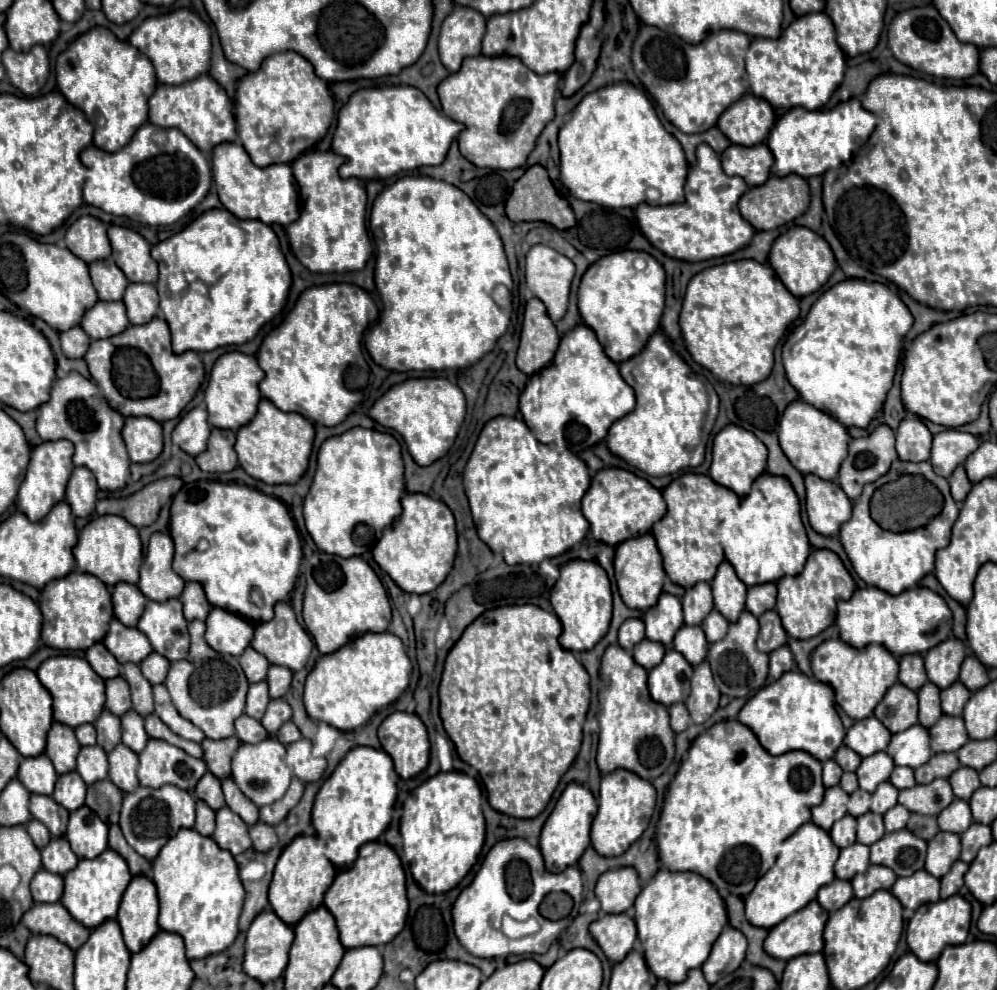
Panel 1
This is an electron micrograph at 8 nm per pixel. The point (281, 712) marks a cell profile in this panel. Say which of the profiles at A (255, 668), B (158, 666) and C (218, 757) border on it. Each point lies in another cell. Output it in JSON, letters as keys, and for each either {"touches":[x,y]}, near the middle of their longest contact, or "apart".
{"A":"apart","B":"apart","C":"apart"}

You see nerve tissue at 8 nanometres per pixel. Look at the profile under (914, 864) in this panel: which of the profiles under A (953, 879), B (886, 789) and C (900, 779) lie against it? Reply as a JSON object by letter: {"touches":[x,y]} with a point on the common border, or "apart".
{"A":"apart","B":"apart","C":"apart"}

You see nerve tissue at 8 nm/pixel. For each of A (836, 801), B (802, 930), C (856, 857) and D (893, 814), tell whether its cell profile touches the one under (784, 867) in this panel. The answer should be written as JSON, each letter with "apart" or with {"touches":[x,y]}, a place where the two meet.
{"A":{"touches":[819,826]},"B":{"touches":[791,914]},"C":{"touches":[835,864]},"D":"apart"}

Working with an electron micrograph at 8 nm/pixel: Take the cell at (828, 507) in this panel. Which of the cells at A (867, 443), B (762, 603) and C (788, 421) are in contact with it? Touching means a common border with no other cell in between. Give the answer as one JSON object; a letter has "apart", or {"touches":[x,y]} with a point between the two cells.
{"A":{"touches":[843,490]},"B":"apart","C":{"touches":[820,478]}}

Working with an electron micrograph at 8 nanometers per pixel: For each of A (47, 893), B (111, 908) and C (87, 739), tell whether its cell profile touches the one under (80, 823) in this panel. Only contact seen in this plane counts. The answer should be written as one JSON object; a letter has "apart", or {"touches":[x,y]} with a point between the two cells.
{"A":"apart","B":{"touches":[95,856]},"C":"apart"}

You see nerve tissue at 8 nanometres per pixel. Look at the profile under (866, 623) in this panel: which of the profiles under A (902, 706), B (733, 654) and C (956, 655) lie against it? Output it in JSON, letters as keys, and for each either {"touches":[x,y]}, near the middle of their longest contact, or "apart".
{"A":"apart","B":"apart","C":{"touches":[937,644]}}

